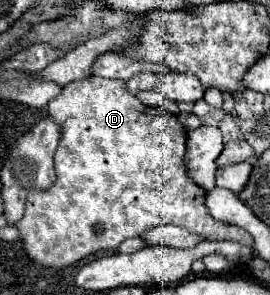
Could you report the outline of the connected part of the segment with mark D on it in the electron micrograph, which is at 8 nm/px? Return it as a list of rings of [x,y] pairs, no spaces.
[[[90,76],[86,80],[78,80],[71,82],[63,87],[62,92],[53,98],[48,104],[48,113],[56,124],[60,126],[60,144],[56,148],[54,154],[54,164],[56,164],[56,182],[50,190],[46,192],[30,192],[28,194],[28,202],[26,202],[26,212],[22,216],[22,220],[16,224],[16,228],[20,230],[22,238],[24,238],[24,248],[28,252],[30,258],[34,258],[36,262],[44,264],[44,266],[68,266],[76,260],[82,260],[84,256],[98,252],[98,250],[114,250],[120,242],[124,242],[126,238],[134,238],[140,236],[144,230],[154,228],[158,224],[174,224],[174,226],[182,226],[186,230],[194,230],[194,234],[202,234],[206,240],[232,240],[232,242],[246,242],[248,246],[254,244],[254,238],[250,238],[250,234],[242,228],[236,226],[228,226],[224,222],[218,222],[214,218],[210,218],[208,206],[206,206],[206,190],[200,188],[190,176],[188,176],[188,168],[184,164],[184,154],[186,154],[186,128],[182,126],[182,122],[170,114],[168,110],[162,108],[152,108],[142,104],[136,96],[132,96],[126,90],[126,84],[122,80],[106,80],[106,78],[98,76]]]

